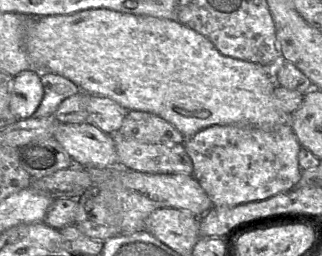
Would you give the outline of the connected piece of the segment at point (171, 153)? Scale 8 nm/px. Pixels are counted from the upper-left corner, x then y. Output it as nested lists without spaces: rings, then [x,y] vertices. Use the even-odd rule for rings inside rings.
[[[119,132],[109,134],[114,141],[117,163],[130,170],[150,174],[186,174],[192,175],[193,163],[183,144],[146,144],[128,139]]]

